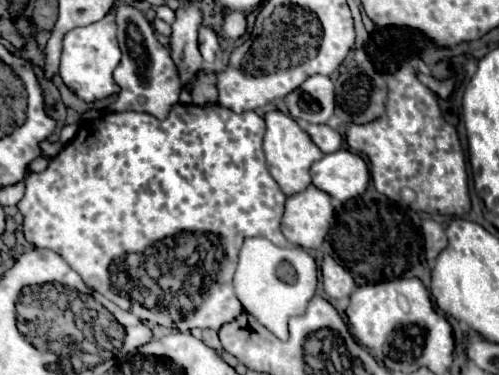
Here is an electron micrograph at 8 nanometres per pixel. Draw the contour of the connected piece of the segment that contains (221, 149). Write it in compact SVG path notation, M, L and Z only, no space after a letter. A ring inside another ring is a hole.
M175 104L175 106L171 108L169 116L163 118L163 120L159 120L159 118L155 118L155 116L151 116L151 114L145 114L145 112L109 112L109 114L103 114L103 116L99 116L99 118L95 118L95 120L87 120L87 122L81 124L81 128L77 130L75 138L73 138L55 158L51 158L51 162L49 162L49 166L47 166L45 172L31 174L31 176L25 180L25 196L23 196L23 200L17 204L17 208L19 208L21 214L25 216L25 220L23 220L23 234L25 234L25 240L31 242L31 244L37 246L37 248L49 248L49 250L57 252L57 254L83 278L83 282L85 282L91 290L97 290L99 294L103 294L105 298L109 298L111 302L115 302L119 308L131 310L135 316L139 316L139 318L145 320L145 322L153 322L153 324L169 326L169 328L179 328L181 332L187 332L187 330L191 330L191 328L213 328L213 330L219 330L219 328L223 328L223 324L235 320L235 316L239 316L239 312L243 312L243 306L239 304L237 296L233 294L233 274L235 274L235 268L237 268L237 256L239 256L239 248L243 246L243 240L245 240L247 236L265 236L265 238L269 238L275 246L287 246L287 244L289 244L287 238L281 234L283 204L285 204L287 196L281 192L279 184L271 178L271 174L269 174L267 168L265 168L263 136L265 136L265 120L263 120L257 112L241 112L241 114L235 114L235 112L231 112L229 108L223 108L221 104L209 104L209 106L195 106L195 104L185 106L185 104ZM135 276L153 276L153 280L159 280L159 276L161 276L163 282L161 282L161 280L159 280L159 282L135 280Z

